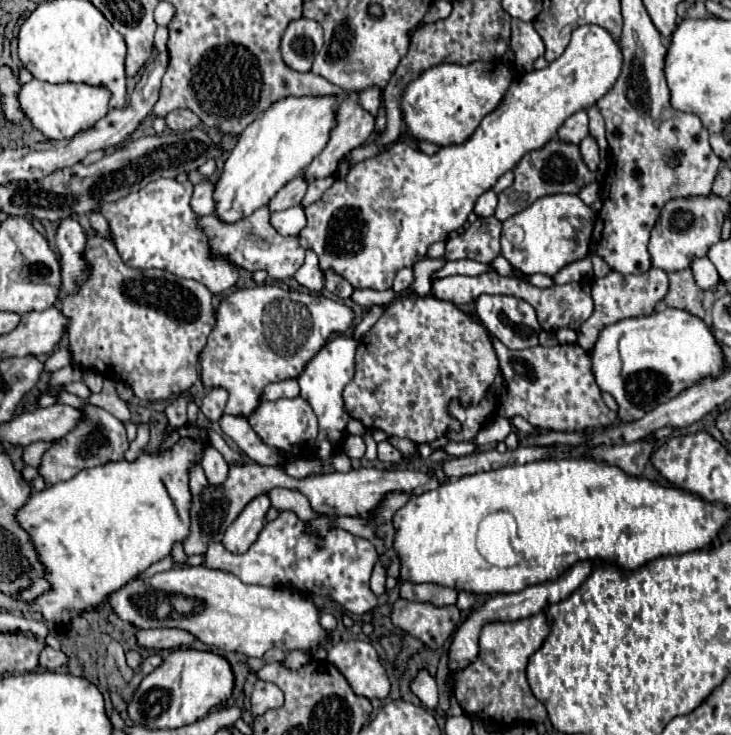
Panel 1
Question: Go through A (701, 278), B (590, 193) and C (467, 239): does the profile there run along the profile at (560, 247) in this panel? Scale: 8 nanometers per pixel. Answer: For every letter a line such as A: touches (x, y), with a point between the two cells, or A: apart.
A: apart
B: touches (583, 202)
C: touches (500, 237)

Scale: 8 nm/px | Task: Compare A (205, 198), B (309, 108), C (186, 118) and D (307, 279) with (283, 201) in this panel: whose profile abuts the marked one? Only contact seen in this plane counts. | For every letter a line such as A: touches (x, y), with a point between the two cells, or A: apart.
A: apart
B: touches (284, 185)
C: apart
D: apart

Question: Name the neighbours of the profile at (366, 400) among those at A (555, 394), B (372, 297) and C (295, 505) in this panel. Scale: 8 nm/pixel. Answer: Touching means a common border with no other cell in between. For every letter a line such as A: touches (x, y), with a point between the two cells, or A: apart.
A: touches (496, 356)
B: touches (395, 298)
C: apart

